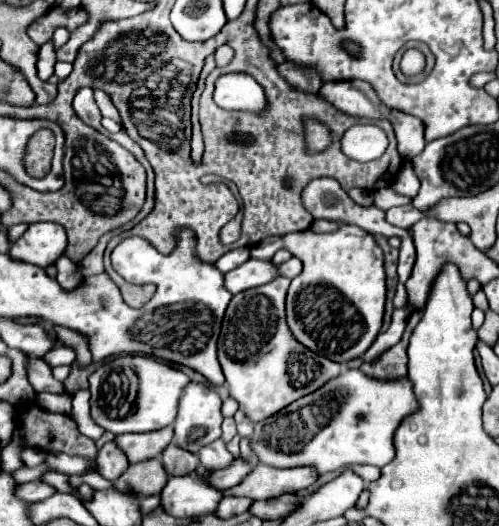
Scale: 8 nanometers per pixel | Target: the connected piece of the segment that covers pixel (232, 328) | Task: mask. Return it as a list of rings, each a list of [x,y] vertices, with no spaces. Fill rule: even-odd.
[[[278,276],[274,282],[232,296],[222,322],[218,360],[226,376],[230,398],[240,404],[252,422],[260,422],[286,408],[294,400],[312,394],[328,380],[340,376],[344,370],[342,364],[312,354],[308,348],[300,346],[292,334],[288,334],[284,318],[284,298],[288,284],[288,278]]]

